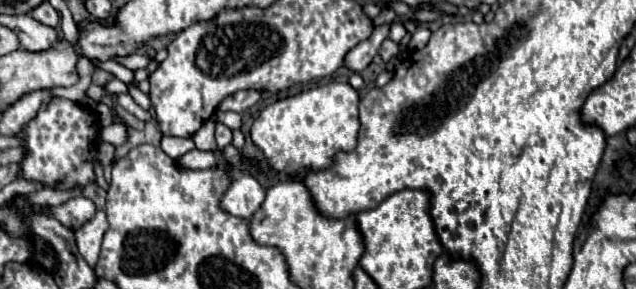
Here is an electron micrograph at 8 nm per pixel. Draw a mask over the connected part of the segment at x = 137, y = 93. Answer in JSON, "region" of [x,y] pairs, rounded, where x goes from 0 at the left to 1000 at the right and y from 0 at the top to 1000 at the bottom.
{"region":[[[206,294],[203,301],[203,329],[212,343],[212,356],[219,363],[219,370],[225,370],[225,377],[234,377],[237,370],[237,349],[234,349],[234,329],[228,329],[222,308],[215,308],[212,294]]]}

